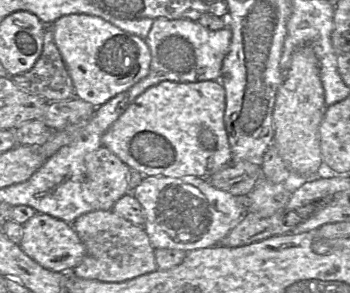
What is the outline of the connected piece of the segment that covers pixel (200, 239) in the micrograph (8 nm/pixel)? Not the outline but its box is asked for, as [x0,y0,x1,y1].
[132,176,245,252]

